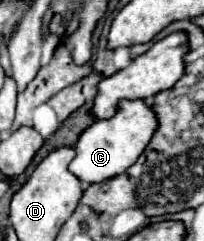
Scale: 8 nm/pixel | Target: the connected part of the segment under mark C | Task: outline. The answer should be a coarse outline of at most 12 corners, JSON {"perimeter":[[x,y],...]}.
{"perimeter":[[120,101],[74,143],[68,171],[86,185],[124,173],[150,143],[156,115]]}

